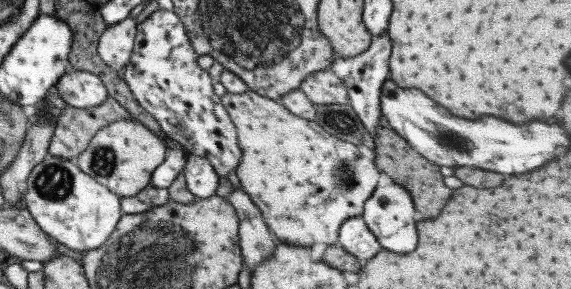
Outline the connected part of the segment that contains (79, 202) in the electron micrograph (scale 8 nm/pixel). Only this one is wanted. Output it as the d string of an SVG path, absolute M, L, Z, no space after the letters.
M51 154L31 169L21 202L45 234L79 252L99 248L115 230L123 213L119 196L84 174L69 159Z

